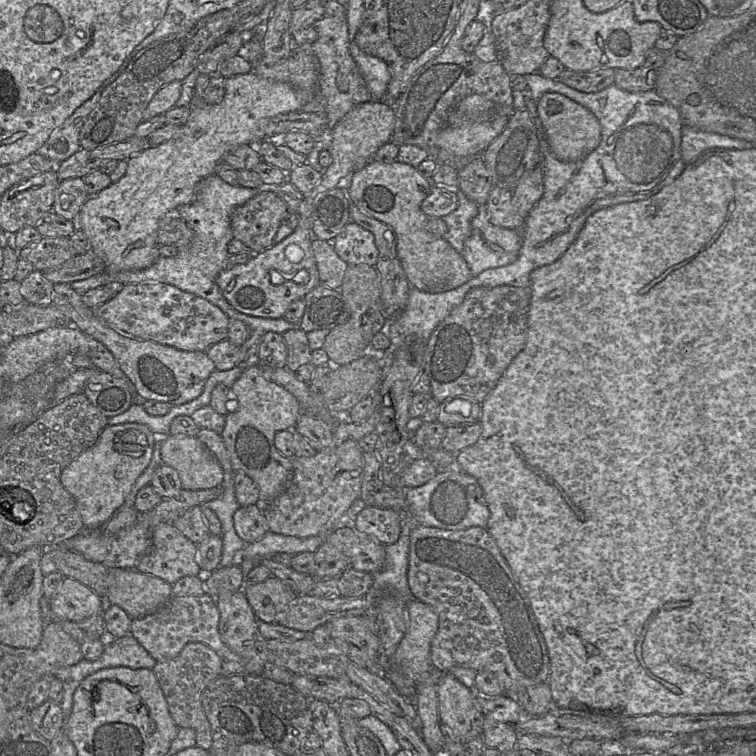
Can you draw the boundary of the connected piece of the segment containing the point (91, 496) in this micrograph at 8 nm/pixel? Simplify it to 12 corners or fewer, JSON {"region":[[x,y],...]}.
{"region":[[142,423],[108,424],[63,469],[85,528],[102,528],[148,466]]}

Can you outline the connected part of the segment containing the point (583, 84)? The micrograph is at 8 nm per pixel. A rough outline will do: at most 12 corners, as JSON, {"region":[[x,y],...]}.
{"region":[[564,69],[558,80],[585,93],[615,81],[615,69]]}

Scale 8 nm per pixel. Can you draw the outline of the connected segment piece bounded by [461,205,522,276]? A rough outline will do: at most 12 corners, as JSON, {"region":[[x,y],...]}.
{"region":[[478,206],[461,255],[473,276],[517,260],[522,235]]}

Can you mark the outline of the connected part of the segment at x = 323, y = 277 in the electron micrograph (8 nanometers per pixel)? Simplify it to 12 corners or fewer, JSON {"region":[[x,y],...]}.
{"region":[[328,241],[311,247],[320,285],[339,290],[349,265]]}

